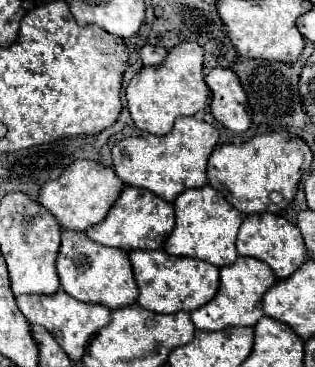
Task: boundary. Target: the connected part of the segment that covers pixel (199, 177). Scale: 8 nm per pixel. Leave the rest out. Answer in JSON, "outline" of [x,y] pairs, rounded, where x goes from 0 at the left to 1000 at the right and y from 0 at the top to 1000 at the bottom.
{"outline":[[[565,319],[552,351],[533,368],[406,373],[368,390],[356,406],[356,450],[368,477],[394,493],[394,504],[451,510],[489,520],[502,537],[527,548],[552,548],[584,515],[648,510],[660,499],[654,444],[686,390],[692,357],[679,341],[629,330],[616,319]]]}

